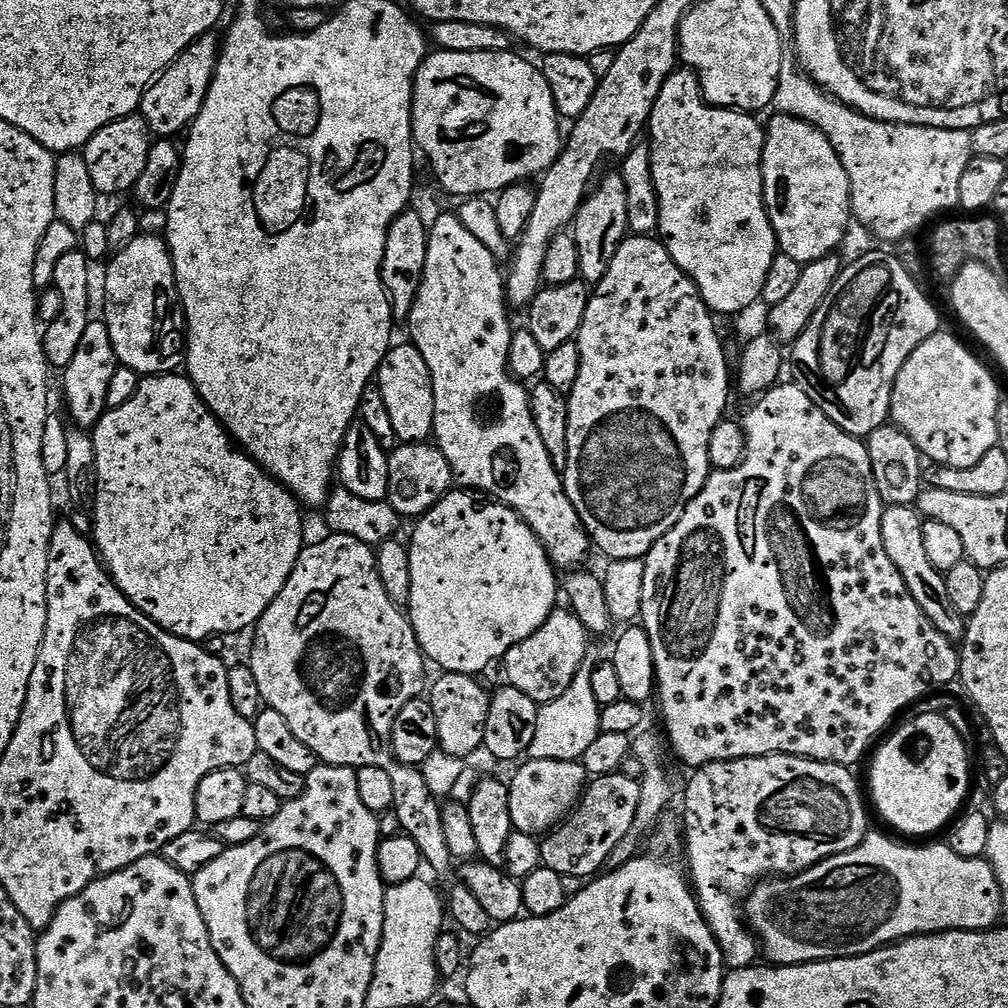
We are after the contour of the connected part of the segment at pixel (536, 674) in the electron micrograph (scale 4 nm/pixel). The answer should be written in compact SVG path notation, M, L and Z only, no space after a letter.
M557 607L550 618L546 618L546 622L542 622L542 626L530 634L530 638L518 642L518 646L510 649L502 661L504 672L508 675L507 683L522 690L526 698L537 702L562 698L562 694L570 690L578 670L585 667L587 661L584 659L588 656L588 628L576 617L575 612L563 607Z

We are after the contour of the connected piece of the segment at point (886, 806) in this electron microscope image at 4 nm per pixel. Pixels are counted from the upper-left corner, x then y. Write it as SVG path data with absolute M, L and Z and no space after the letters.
M939 712L912 716L909 724L902 725L888 741L885 739L875 749L876 757L875 752L871 757L872 800L885 822L900 832L928 836L944 823L947 825L965 807L968 748L948 718Z

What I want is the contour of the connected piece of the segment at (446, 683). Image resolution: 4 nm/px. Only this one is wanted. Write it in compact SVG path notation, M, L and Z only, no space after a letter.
M444 672L436 680L430 699L434 706L434 718L438 718L439 751L451 756L469 758L480 747L485 747L488 731L486 722L492 706L492 696L476 676L467 676L457 672Z

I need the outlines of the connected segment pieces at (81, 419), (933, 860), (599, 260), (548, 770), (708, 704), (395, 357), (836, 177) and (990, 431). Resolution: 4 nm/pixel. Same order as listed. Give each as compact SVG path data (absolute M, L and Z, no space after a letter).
M100 318L89 319L82 342L74 358L70 358L70 366L63 369L64 394L68 398L68 410L72 414L71 423L80 430L91 430L104 416L108 403L106 390L110 390L110 378L114 378L118 367L116 351L110 340L107 323Z
M865 835L864 841L857 848L851 848L837 856L826 858L813 868L805 872L798 872L791 876L779 878L765 878L753 887L742 904L742 912L746 923L754 933L757 941L762 945L762 952L769 956L771 963L776 966L785 964L813 964L819 960L837 960L850 958L872 952L875 948L882 948L895 944L898 940L905 940L907 936L925 936L931 932L983 932L992 930L1001 923L1002 919L1002 890L998 886L998 878L994 874L992 865L987 859L962 858L962 854L954 854L954 850L947 843L932 844L929 848L911 848L908 844L895 844L888 836Z
M616 171L602 180L589 191L574 221L574 235L580 255L580 276L592 286L599 284L600 279L610 270L614 254L618 254L622 242L630 235L630 198L626 194L623 175Z
M528 760L516 772L508 784L510 794L510 818L515 831L543 837L553 828L564 823L580 803L590 777L580 760Z
M781 382L775 388L763 393L755 401L756 404L745 416L742 416L744 433L748 439L748 454L744 461L730 470L716 470L709 475L704 489L700 491L686 506L686 514L671 528L668 533L653 546L650 553L650 563L656 569L656 608L648 612L648 621L642 627L649 634L649 640L653 644L654 666L656 667L656 688L658 689L658 699L660 706L664 710L664 722L668 726L668 732L672 735L672 744L676 747L676 752L681 760L689 764L689 769L698 770L707 764L722 762L723 760L741 760L742 758L754 758L755 756L802 756L806 760L821 760L824 764L842 764L853 766L864 755L869 755L870 749L881 739L880 731L899 714L918 700L923 700L933 690L940 690L943 684L948 684L952 679L959 677L962 672L962 656L957 645L944 633L941 625L936 625L930 617L924 613L925 605L910 594L910 590L899 566L892 561L890 554L886 552L886 546L882 542L882 514L886 507L880 491L878 482L874 478L874 470L870 462L867 443L859 436L851 436L846 430L842 430L828 416L827 411L814 399L813 393L807 387L799 388L796 384Z
M411 342L399 344L389 348L387 354L384 355L384 361L380 364L378 373L378 387L386 402L386 408L390 410L397 441L418 444L427 441L433 435L436 390L428 363L420 349Z
M776 114L773 117L772 121L767 121L764 141L764 201L776 231L779 251L806 265L823 256L833 255L848 232L848 223L853 223L850 178L835 145L822 129L798 116Z
M937 334L922 342L906 358L892 395L891 419L910 434L933 465L969 468L982 459L986 450L997 447L1002 393L987 366L962 341L944 335Z

